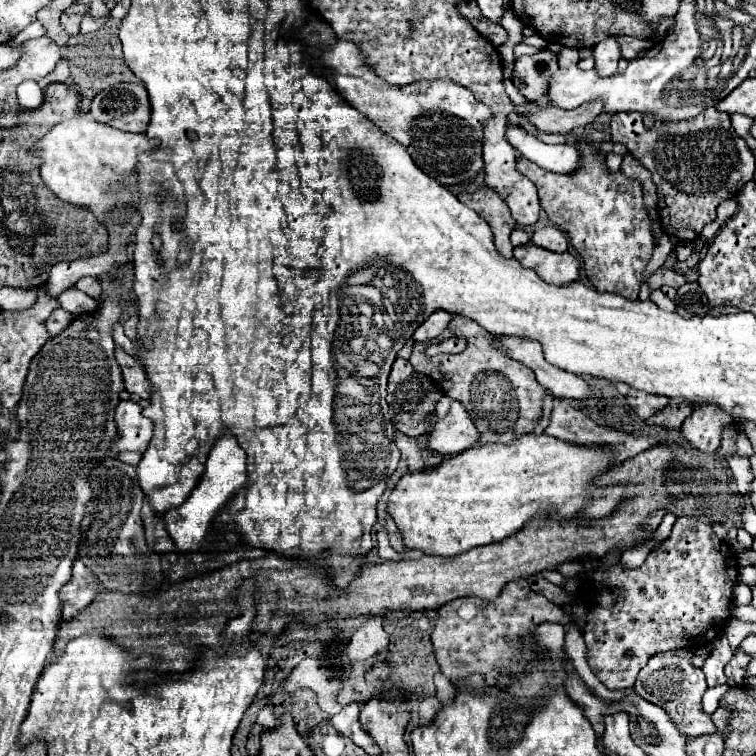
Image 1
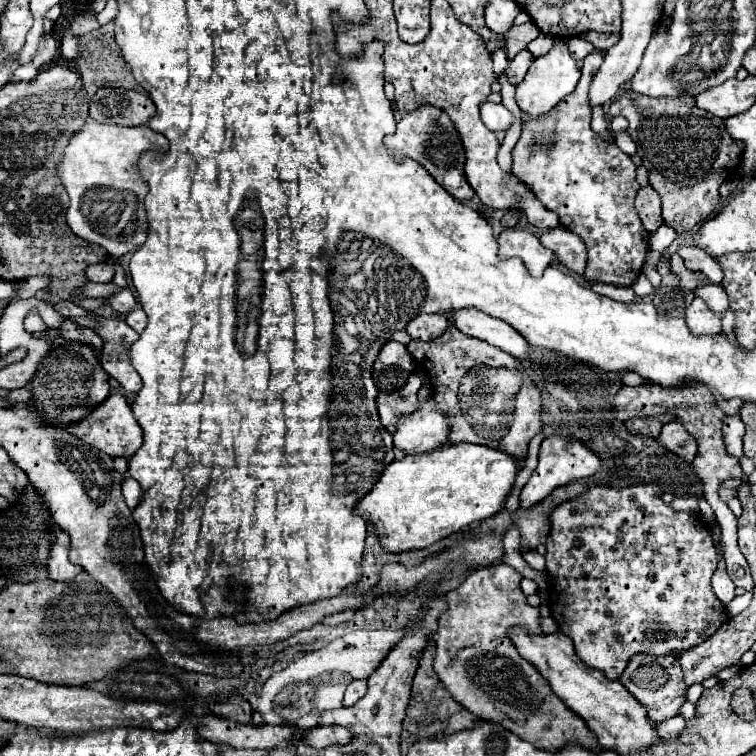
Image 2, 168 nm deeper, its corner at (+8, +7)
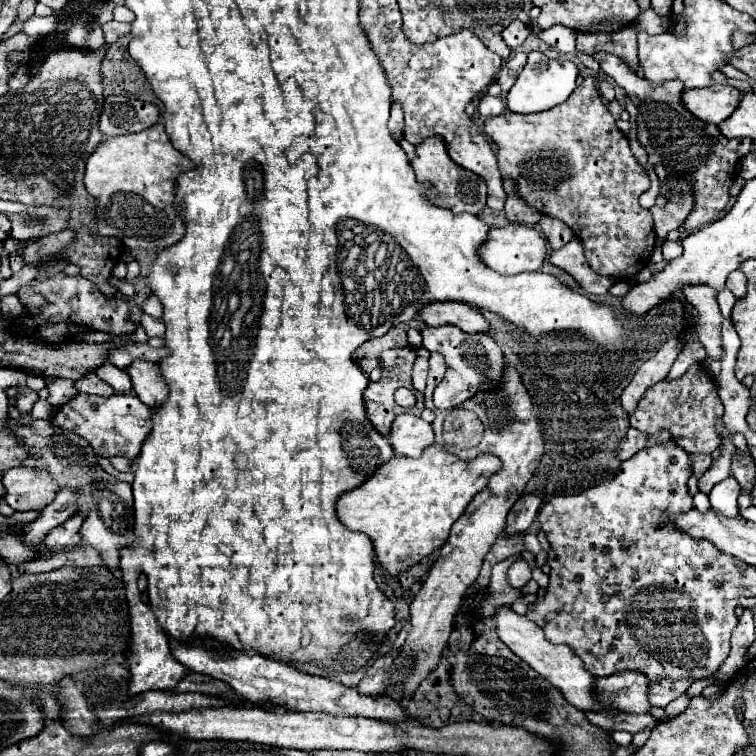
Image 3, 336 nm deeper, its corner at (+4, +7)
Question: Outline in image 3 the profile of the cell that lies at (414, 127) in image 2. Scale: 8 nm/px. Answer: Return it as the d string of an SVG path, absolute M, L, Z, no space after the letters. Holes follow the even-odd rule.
M427 137L427 141L423 141L421 145L415 145L415 157L411 159L411 167L415 171L417 181L431 181L431 185L435 187L437 195L433 197L433 201L437 201L437 205L449 207L455 213L473 213L473 215L481 215L483 207L485 207L485 199L487 199L487 185L481 177L477 177L475 173L459 167L447 153L445 149L445 141L443 137Z

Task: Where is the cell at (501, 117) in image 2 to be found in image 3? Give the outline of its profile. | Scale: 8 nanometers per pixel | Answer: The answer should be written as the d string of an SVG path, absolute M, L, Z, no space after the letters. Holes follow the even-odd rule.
M483 95L479 105L477 105L477 113L481 117L497 117L501 113L505 113L505 103L501 97L493 97L493 95Z

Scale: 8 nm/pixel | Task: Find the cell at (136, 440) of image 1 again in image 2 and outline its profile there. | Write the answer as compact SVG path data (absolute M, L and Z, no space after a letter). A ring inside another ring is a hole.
M111 393L103 403L97 405L97 409L93 409L93 413L89 413L81 421L71 423L67 429L73 435L77 435L81 441L93 445L95 449L99 449L103 453L109 453L111 457L127 457L127 459L131 459L131 455L141 447L141 441L143 441L143 433L141 433L139 423L133 417L131 403L121 393Z

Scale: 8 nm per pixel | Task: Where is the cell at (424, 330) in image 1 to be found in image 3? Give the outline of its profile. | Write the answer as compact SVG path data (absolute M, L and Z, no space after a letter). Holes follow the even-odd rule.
M425 325L421 327L421 335L423 335L423 347L427 351L439 351L447 361L447 373L433 393L433 401L437 409L453 409L459 403L473 397L477 391L491 389L499 383L505 359L501 349L495 345L495 341L489 335L481 335L481 333L469 335L455 325L445 325L445 327Z

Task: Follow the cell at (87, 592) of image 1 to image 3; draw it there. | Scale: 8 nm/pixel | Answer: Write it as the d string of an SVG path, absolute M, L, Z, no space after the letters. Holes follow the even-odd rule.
M77 515L71 517L71 519L67 519L61 527L53 529L53 531L47 535L45 547L47 547L47 549L53 549L53 547L67 547L67 545L77 543L77 541L81 539L81 537L77 535L81 523L83 523L83 517L77 517Z

